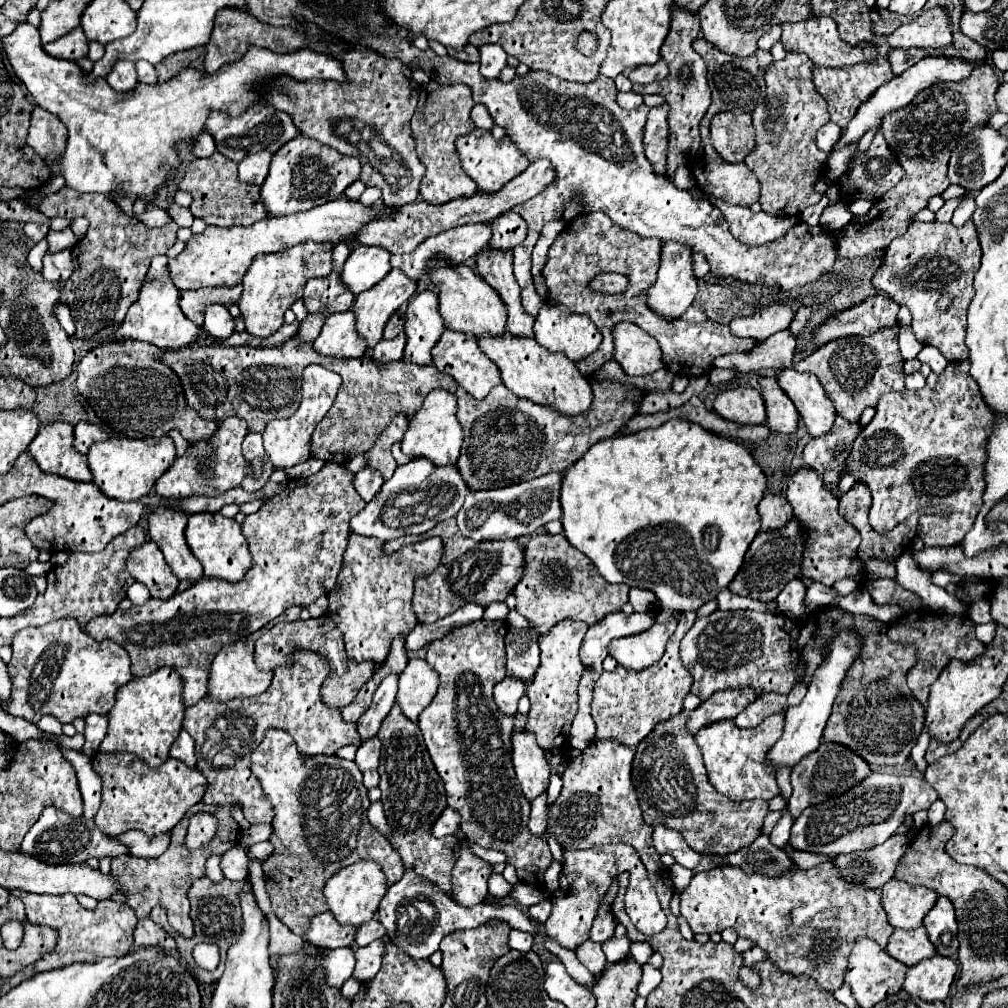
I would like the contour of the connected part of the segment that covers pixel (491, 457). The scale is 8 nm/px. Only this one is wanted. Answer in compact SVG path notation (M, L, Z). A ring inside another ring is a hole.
M591 380L593 406L581 416L563 416L557 410L517 398L503 384L495 386L483 400L461 394L457 400L457 420L463 426L465 442L457 462L459 474L469 490L491 490L531 480L549 472L571 468L589 446L615 436L625 422L637 414L637 402L643 392L613 380ZM617 390L625 392L623 404L617 402Z

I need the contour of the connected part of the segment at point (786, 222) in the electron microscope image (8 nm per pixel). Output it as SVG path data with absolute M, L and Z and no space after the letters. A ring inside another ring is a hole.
M711 200L713 206L721 208L721 212L725 214L729 226L731 226L731 234L747 244L747 246L763 246L769 244L777 238L781 238L793 224L799 222L799 218L777 218L765 212L753 214L749 208L737 208L731 206L727 202L719 202L719 200Z

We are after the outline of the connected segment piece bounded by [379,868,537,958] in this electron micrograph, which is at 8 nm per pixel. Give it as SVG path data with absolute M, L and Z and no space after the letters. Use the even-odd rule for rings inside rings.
M407 868L403 878L387 890L387 894L383 896L383 900L379 904L379 916L381 916L379 918L381 924L387 928L389 940L395 946L399 946L405 954L409 954L411 958L429 958L433 952L439 950L439 942L445 934L449 934L457 928L477 928L489 920L503 920L509 926L523 930L523 932L531 932L531 934L535 934L535 930L537 930L535 922L523 910L519 910L517 906L505 904L505 902L501 902L501 904L481 902L481 906L475 906L469 910L465 910L461 906L453 906L453 900L437 884L433 884L425 876L417 874L415 868ZM415 898L423 898L425 902L429 902L435 910L435 916L423 918L421 912L415 908Z

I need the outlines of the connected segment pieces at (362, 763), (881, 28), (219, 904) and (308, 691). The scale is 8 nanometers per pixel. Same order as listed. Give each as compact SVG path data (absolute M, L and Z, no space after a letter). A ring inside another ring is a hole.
M377 736L371 738L369 742L363 742L363 744L359 746L355 764L359 766L361 772L365 772L365 770L375 770L375 768L379 766L379 748L381 748L381 744L379 744Z
M875 8L871 12L871 20L873 20L873 32L875 34L891 34L901 22L911 22L913 16L903 16L903 14L895 14L891 10Z
M199 878L197 882L193 882L193 886L189 888L189 902L191 902L191 918L193 918L193 922L195 922L195 936L189 938L189 940L181 938L179 934L175 934L175 932L169 928L165 910L163 910L161 906L157 906L157 908L151 910L151 920L157 922L163 930L171 932L171 934L177 938L177 942L179 942L179 944L177 944L177 950L179 950L181 958L187 960L187 970L189 970L189 972L193 974L193 978L195 978L199 984L203 984L203 986L215 986L215 984L217 984L217 980L221 978L221 974L223 974L223 970L225 970L227 948L229 948L233 942L237 942L237 938L241 936L243 920L241 920L239 894L241 894L241 890L249 890L249 888L251 888L251 886L249 886L247 880L243 880L243 882L229 882L229 880L211 882L209 878ZM199 942L213 942L213 944L219 946L219 950L221 950L221 964L217 966L217 970L205 972L205 970L201 970L201 968L195 966L195 962L193 962L193 958L191 958L191 950L193 950L193 946L199 944Z
M295 650L289 654L289 664L273 670L271 686L255 698L235 698L231 702L209 702L201 698L195 706L185 708L183 728L195 738L197 770L207 778L207 790L202 801L209 805L243 804L243 814L249 824L271 824L273 806L265 798L257 778L251 774L251 752L261 744L267 728L283 728L307 756L335 754L341 746L361 744L357 724L345 722L337 708L327 708L321 702L319 688L329 674L329 660L313 650Z

